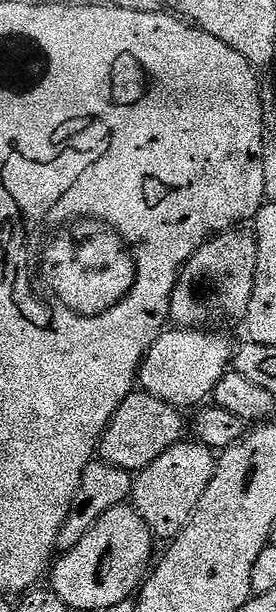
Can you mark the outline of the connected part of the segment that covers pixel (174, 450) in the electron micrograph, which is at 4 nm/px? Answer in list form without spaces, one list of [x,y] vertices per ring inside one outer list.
[[[184,439],[169,447],[161,459],[139,470],[131,487],[130,500],[158,540],[160,537],[164,543],[174,541],[177,534],[190,523],[201,503],[201,495],[205,495],[213,479],[216,464],[216,454],[206,445],[195,439]]]

